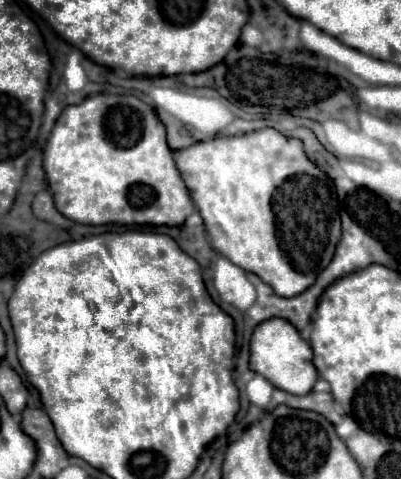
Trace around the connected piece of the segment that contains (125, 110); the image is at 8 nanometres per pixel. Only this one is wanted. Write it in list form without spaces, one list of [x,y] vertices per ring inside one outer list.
[[[95,94],[85,98],[81,104],[67,106],[47,140],[43,168],[57,210],[79,224],[181,226],[195,210],[189,190],[175,166],[173,152],[167,146],[165,126],[159,120],[157,110],[131,94]]]

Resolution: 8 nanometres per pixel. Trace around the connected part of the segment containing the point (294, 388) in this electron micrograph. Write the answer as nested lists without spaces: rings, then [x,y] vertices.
[[[269,318],[261,322],[251,336],[249,344],[249,368],[261,376],[265,376],[273,386],[289,392],[289,394],[309,394],[313,384],[317,382],[317,370],[313,366],[313,354],[309,342],[305,342],[295,326],[285,318]]]

